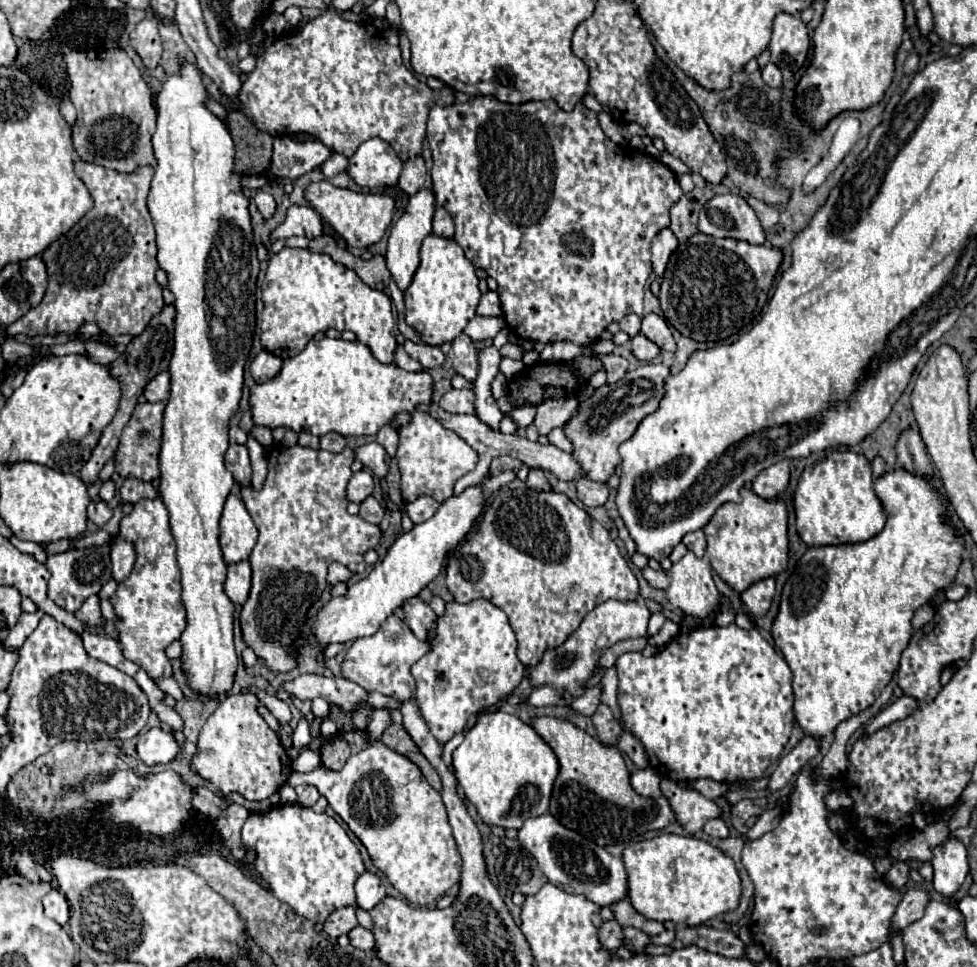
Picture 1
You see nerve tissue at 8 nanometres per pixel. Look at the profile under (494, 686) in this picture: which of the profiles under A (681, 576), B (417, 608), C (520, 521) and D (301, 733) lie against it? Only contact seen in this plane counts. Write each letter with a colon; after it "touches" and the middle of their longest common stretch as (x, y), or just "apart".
A: apart
B: touches (435, 628)
C: touches (506, 617)
D: apart

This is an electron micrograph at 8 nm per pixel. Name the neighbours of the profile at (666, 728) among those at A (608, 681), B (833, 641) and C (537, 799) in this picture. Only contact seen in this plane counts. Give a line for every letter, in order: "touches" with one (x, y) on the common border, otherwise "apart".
A: touches (616, 693)
B: touches (791, 681)
C: apart

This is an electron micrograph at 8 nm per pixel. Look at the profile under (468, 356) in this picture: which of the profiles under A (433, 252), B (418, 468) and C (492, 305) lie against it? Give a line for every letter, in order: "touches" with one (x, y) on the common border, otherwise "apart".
A: touches (456, 336)
B: apart
C: apart

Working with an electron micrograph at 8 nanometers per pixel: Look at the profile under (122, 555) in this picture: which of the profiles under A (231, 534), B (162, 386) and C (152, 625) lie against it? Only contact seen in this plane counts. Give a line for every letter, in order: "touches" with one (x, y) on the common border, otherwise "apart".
A: apart
B: apart
C: touches (135, 552)

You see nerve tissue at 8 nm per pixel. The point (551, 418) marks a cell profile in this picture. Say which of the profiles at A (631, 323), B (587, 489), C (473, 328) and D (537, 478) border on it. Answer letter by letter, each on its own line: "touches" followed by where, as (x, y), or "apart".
A: apart
B: apart
C: apart
D: apart

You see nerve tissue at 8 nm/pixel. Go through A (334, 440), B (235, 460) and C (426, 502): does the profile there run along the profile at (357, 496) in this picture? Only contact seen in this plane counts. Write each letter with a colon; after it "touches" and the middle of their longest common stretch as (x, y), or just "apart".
A: apart
B: apart
C: apart

